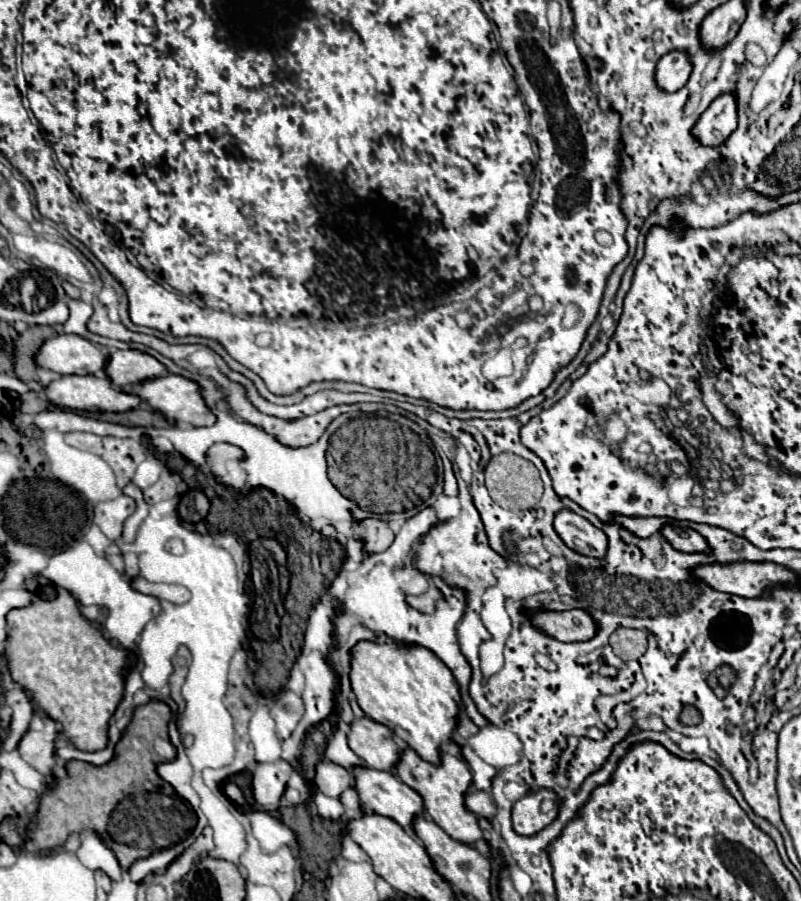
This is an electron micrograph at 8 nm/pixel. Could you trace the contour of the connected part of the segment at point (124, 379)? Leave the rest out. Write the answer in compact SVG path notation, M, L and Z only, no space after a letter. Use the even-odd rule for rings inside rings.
M116 349L110 351L110 357L104 365L104 373L110 379L110 385L114 389L120 389L130 387L130 383L138 383L138 379L154 379L154 375L166 373L166 369L148 353Z

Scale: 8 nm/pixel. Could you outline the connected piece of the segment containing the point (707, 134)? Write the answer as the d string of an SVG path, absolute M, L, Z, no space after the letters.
M730 93L720 95L692 127L692 137L704 147L718 147L738 125L736 101Z

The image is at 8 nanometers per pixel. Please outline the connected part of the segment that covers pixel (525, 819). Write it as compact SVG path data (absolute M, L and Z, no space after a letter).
M548 789L526 793L512 807L512 827L518 835L534 835L558 815L558 797Z

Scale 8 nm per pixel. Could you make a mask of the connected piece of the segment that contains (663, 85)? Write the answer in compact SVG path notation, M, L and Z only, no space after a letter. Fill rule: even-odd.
M670 51L656 63L654 79L662 91L674 93L686 85L690 73L692 65L688 61L688 55L680 51Z

